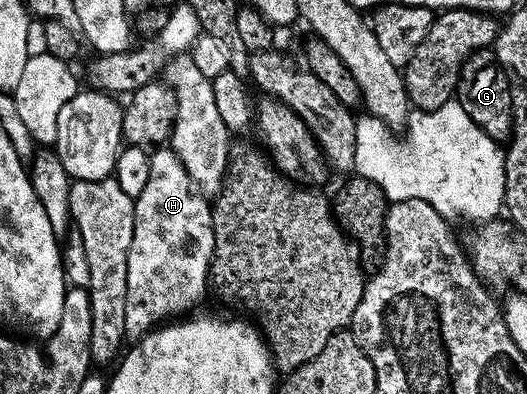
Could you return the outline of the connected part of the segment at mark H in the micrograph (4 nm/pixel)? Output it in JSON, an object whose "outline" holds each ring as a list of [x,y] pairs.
{"outline":[[[169,147],[156,148],[151,154],[143,192],[134,200],[135,229],[127,257],[125,336],[136,341],[155,326],[192,312],[209,287],[209,267],[214,253],[213,212],[210,200],[199,190],[182,162]]]}

